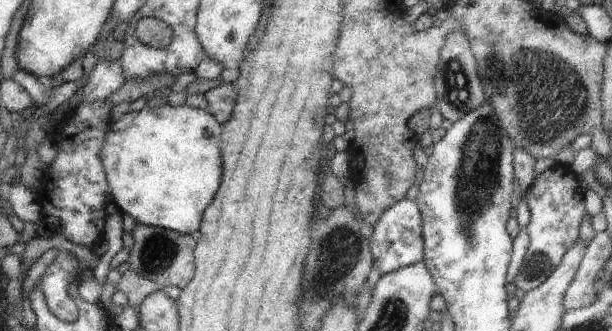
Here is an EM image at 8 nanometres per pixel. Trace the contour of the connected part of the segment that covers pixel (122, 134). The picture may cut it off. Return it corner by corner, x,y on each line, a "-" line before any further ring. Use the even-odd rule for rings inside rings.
167,104
156,109
128,112
111,123
101,157
114,202
138,224
165,228
185,235
201,229
204,210
222,184
222,139
225,129
207,110

